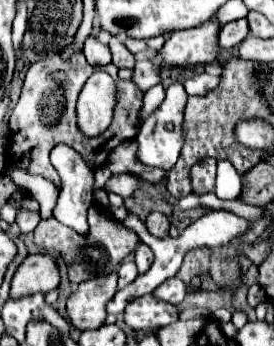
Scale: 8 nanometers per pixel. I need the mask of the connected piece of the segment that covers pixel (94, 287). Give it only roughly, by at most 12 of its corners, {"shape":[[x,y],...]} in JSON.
{"shape":[[117,273],[85,281],[67,299],[79,329],[105,323]]}

